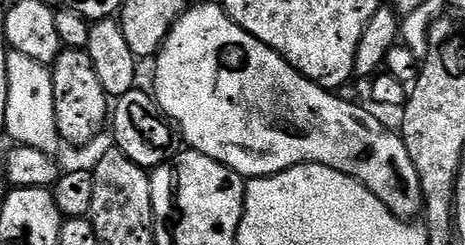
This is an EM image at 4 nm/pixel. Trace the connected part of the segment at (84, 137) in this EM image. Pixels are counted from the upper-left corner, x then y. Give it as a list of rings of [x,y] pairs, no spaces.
[[[85,49],[61,50],[52,64],[52,70],[58,135],[63,144],[82,147],[92,142],[105,127],[107,130],[111,100],[104,93],[104,85],[100,85],[100,77],[96,77],[96,69],[92,69],[92,57],[88,57]]]

